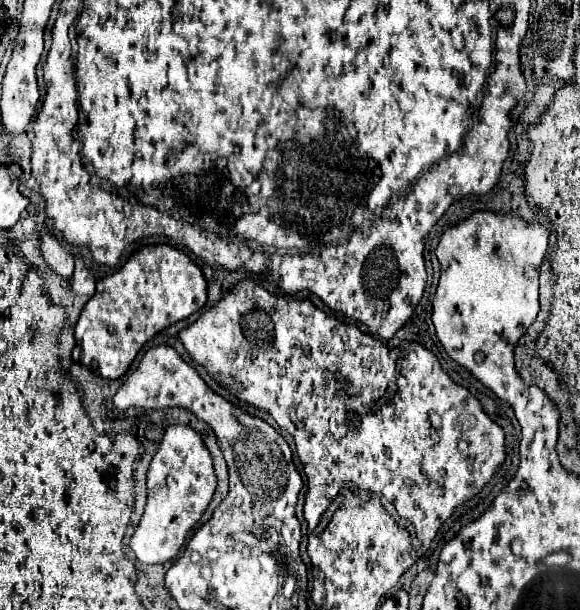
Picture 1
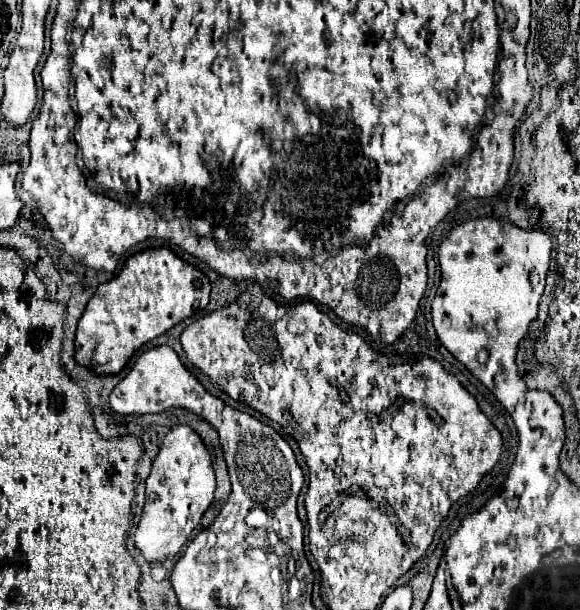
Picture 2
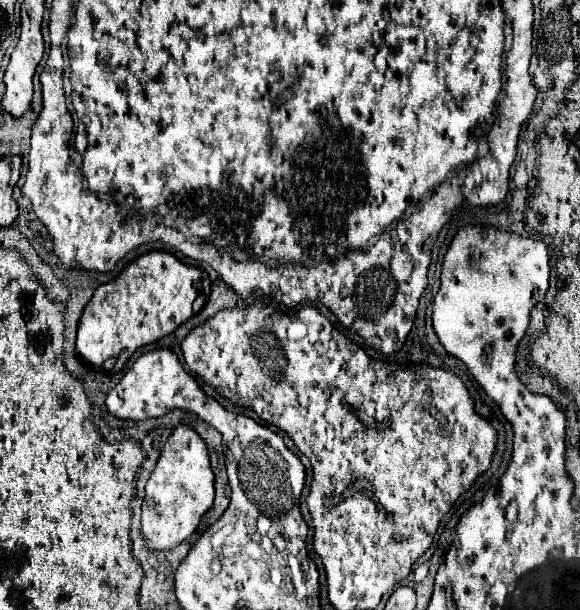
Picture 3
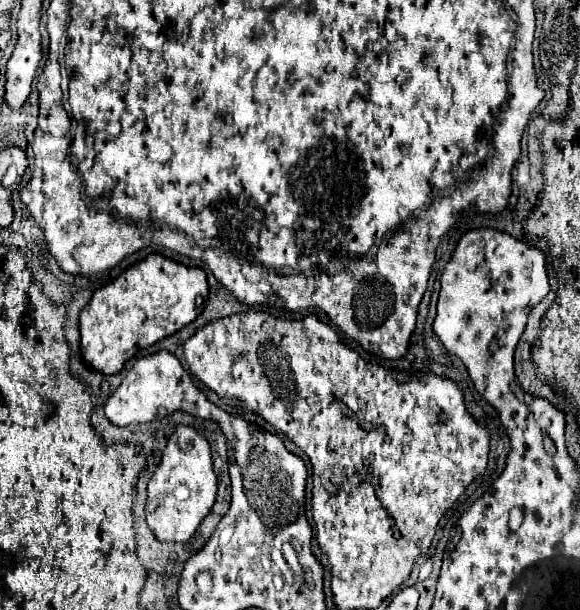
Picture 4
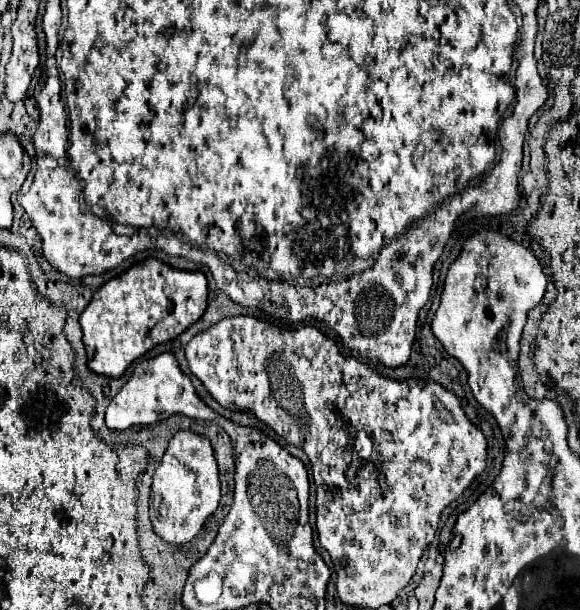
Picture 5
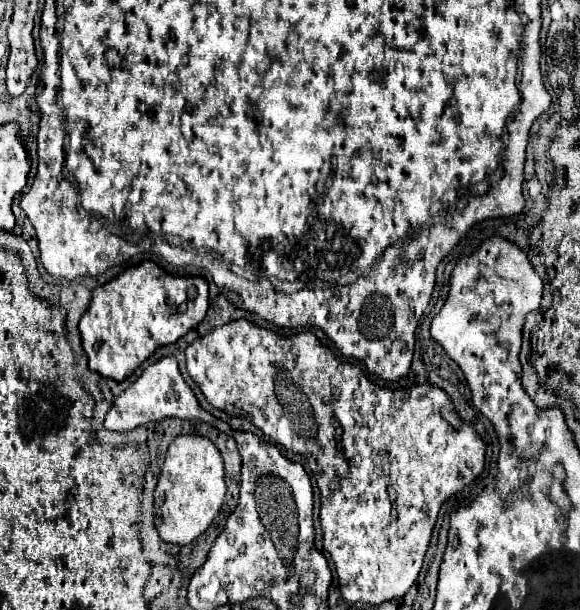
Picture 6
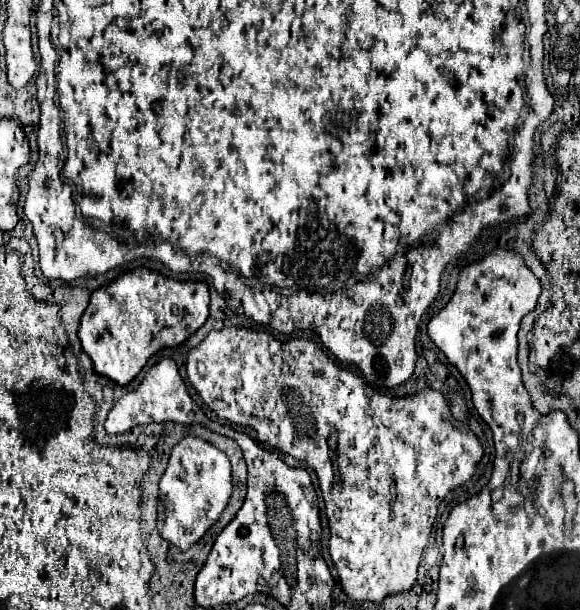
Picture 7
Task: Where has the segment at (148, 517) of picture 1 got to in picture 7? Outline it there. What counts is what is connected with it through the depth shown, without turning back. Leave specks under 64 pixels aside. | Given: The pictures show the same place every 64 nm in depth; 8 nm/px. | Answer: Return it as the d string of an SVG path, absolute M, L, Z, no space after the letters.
M186 436L172 448L158 494L158 532L164 540L188 550L206 534L230 500L232 478L228 478L228 470L226 454L198 436Z

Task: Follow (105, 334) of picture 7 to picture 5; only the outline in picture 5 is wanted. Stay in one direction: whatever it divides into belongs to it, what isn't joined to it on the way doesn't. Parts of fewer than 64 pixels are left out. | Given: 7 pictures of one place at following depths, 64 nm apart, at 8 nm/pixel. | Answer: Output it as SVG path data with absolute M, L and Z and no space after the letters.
M148 258L136 266L132 266L122 276L106 282L102 288L98 288L88 304L88 308L80 314L80 326L84 332L84 348L88 354L88 368L96 374L120 378L126 368L144 356L152 346L168 342L182 334L190 324L194 324L206 310L206 296L208 296L208 284L204 272L188 272L188 270L176 270L168 264L164 264L158 258Z

